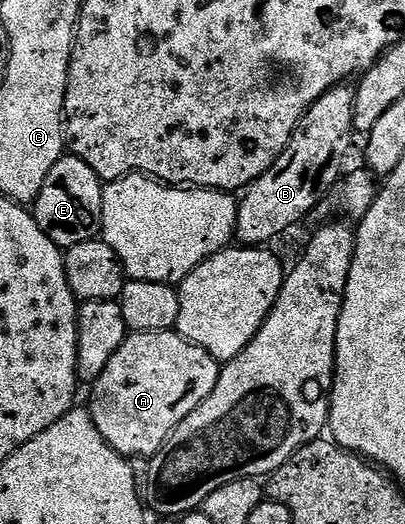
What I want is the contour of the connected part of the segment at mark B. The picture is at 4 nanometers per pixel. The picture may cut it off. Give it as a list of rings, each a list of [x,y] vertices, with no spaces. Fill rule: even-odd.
[[[340,85],[326,91],[304,113],[281,157],[277,157],[275,164],[246,188],[238,200],[235,234],[240,244],[271,245],[278,235],[297,226],[330,191],[332,194],[336,190],[344,174],[343,162],[347,159],[351,135],[355,131],[354,104],[354,90]]]

